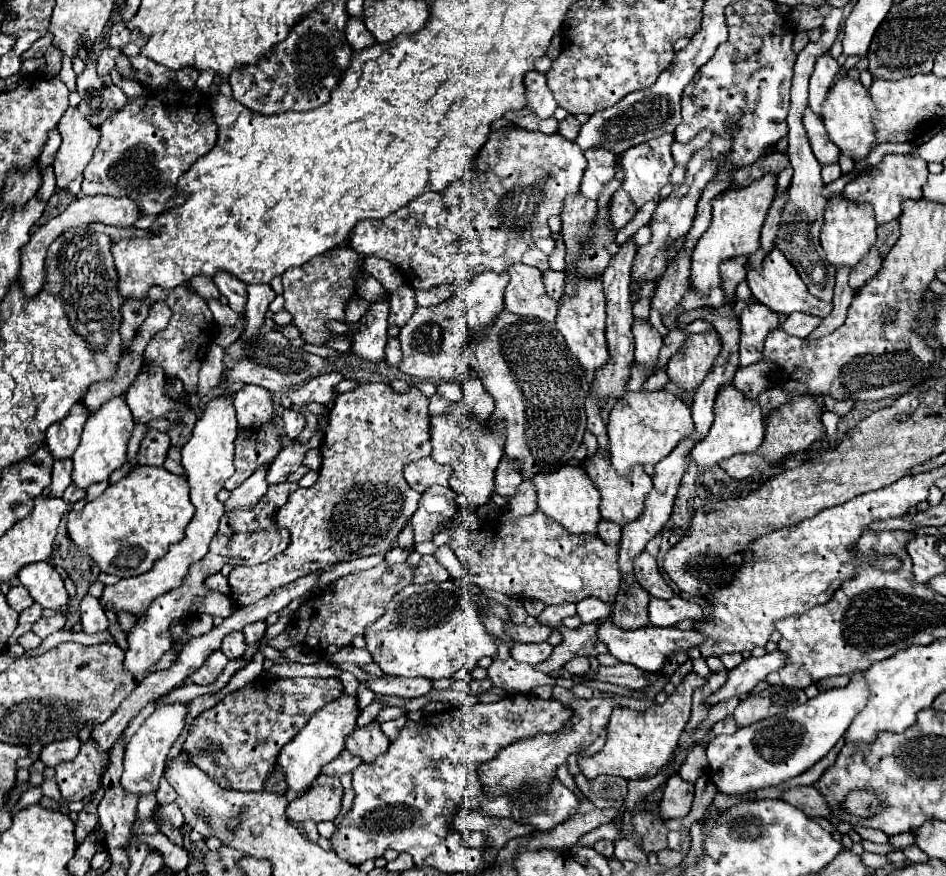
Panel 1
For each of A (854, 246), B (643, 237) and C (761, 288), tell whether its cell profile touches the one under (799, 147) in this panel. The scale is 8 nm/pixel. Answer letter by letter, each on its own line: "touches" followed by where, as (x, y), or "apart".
A: touches (820, 239)
B: apart
C: touches (799, 276)

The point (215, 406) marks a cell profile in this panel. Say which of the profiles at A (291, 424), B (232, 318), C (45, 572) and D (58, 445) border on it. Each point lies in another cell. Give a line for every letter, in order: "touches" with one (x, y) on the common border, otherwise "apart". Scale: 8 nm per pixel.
A: apart
B: apart
C: apart
D: apart

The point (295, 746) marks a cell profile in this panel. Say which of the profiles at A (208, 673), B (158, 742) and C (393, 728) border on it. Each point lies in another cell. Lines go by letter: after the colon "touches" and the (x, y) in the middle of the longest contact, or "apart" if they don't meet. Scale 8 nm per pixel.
A: apart
B: apart
C: apart

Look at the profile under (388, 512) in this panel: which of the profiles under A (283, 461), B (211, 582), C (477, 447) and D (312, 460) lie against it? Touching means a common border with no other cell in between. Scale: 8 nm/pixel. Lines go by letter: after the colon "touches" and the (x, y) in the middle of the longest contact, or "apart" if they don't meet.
A: touches (321, 439)
B: touches (229, 585)
C: touches (430, 436)
D: touches (320, 458)

